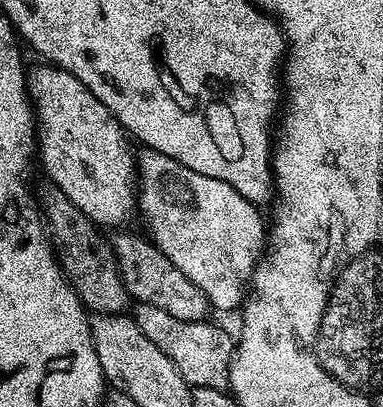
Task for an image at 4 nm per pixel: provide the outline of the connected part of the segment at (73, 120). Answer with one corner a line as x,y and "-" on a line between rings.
37,64
37,66
28,71
27,74
27,89
29,92
29,100
33,107
33,112
35,115
35,150
41,153
41,166
45,169
45,174
54,182
56,189
63,195
66,203
75,208
79,208
86,214
89,219
99,228
106,228
105,226
117,226
113,228
121,228
124,222
129,222
132,218
135,218
135,207
137,204
137,163
135,161
135,150
129,147
129,142
131,143
130,135
127,133
124,126
118,118
113,115
108,108
102,104
91,91
84,86
78,78
71,76
71,72
66,70
58,70
56,66
52,64

